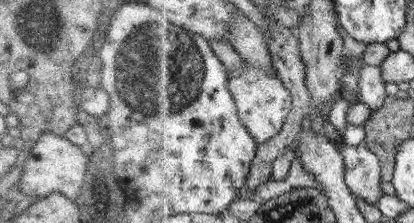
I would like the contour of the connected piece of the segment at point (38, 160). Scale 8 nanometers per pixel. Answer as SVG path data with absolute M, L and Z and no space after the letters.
M45 132L25 160L19 180L21 196L32 196L39 200L51 192L61 192L72 202L81 202L80 191L87 174L86 165L88 164L88 156L85 152L85 147L72 144L67 136L62 138L53 132Z

